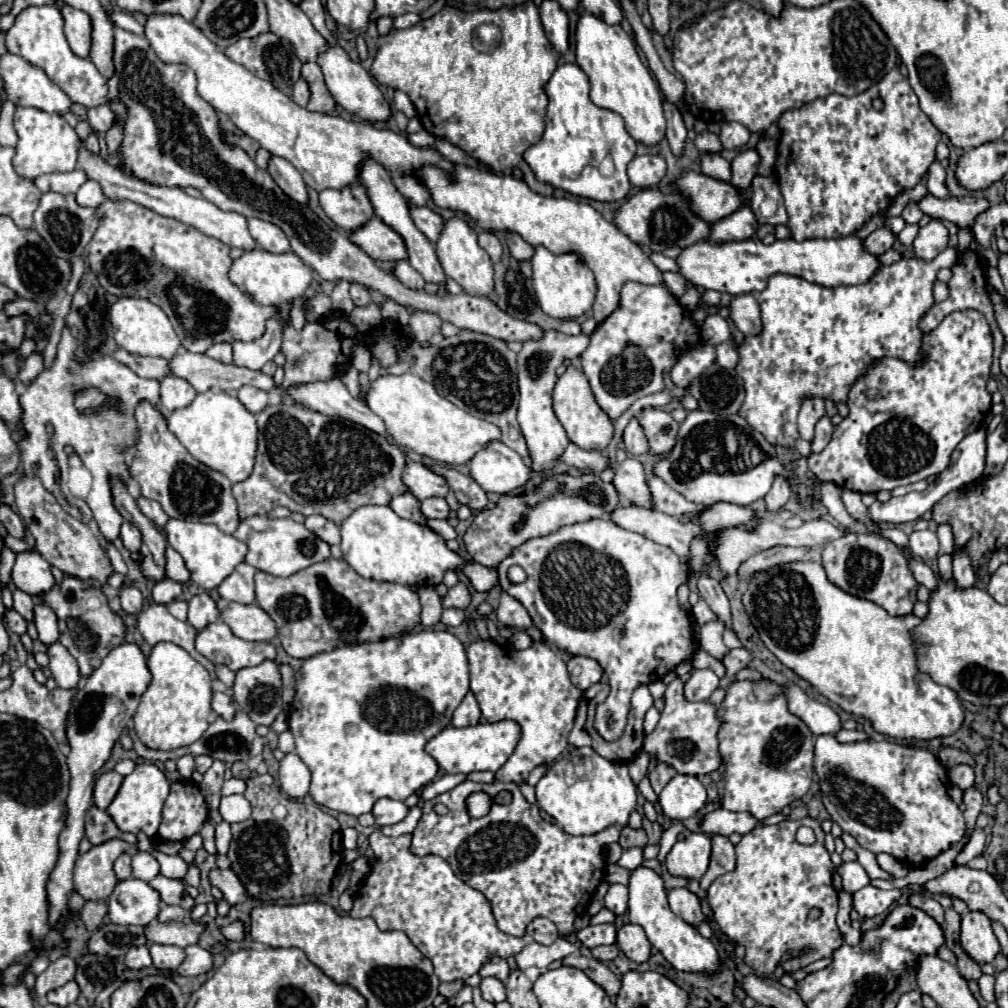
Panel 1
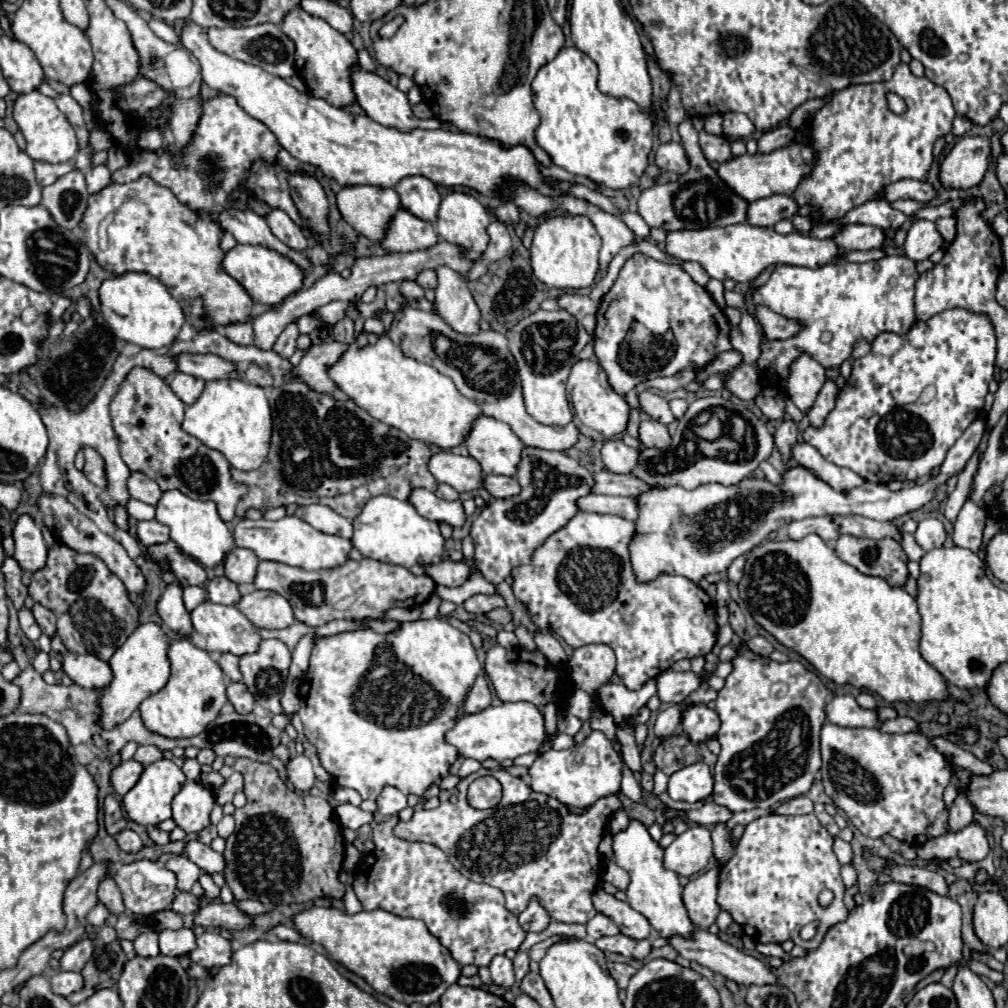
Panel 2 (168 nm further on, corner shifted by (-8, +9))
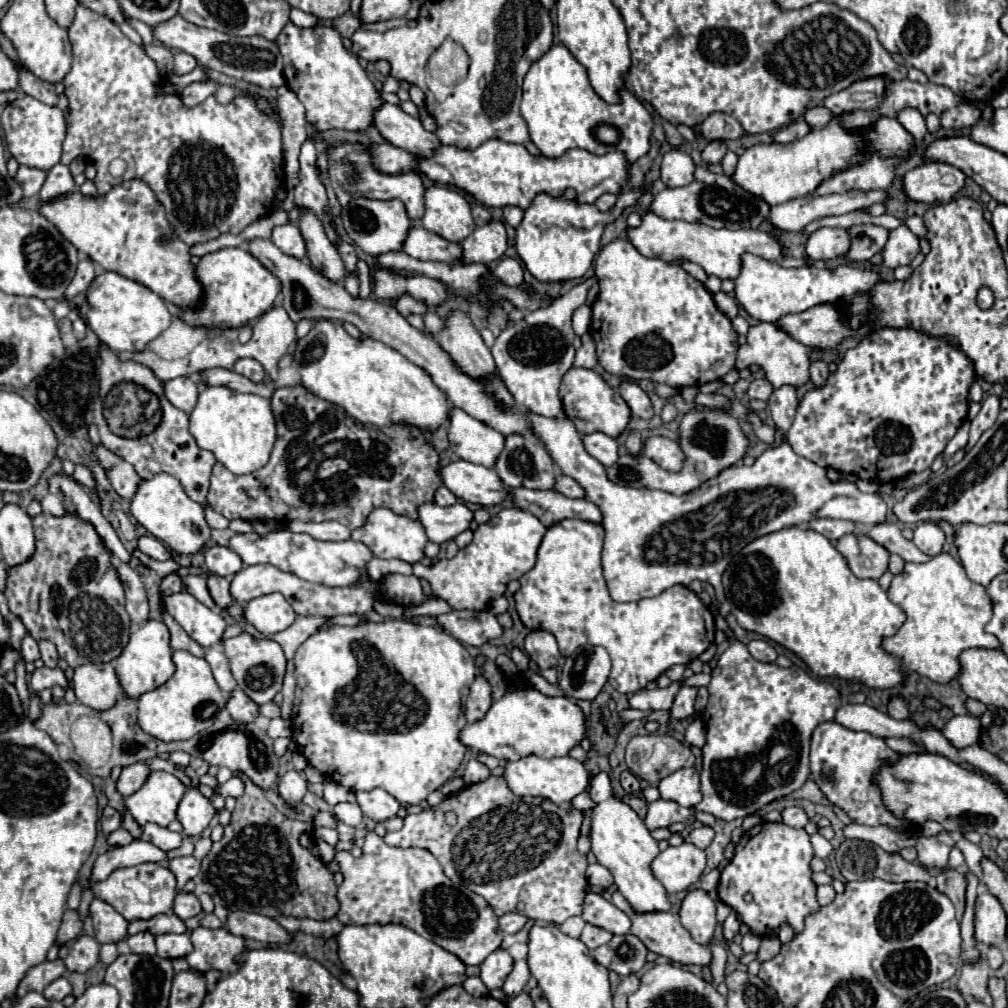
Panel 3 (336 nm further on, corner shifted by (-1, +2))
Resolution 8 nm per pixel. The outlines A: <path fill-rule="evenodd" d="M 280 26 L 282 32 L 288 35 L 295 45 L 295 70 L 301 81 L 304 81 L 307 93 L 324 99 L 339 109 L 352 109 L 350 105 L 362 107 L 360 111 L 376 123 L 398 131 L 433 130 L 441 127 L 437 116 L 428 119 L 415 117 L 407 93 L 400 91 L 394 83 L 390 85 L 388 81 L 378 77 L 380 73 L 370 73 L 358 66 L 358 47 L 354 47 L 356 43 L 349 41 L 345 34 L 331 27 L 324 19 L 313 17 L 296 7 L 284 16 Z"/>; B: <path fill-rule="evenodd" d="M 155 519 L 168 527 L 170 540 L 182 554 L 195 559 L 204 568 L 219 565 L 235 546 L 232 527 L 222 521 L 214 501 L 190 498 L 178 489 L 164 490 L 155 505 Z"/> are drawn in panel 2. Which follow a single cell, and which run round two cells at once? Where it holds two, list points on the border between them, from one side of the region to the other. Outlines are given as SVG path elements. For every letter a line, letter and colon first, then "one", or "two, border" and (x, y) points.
A: two, border (357, 64), (351, 71), (351, 84), (355, 94), (356, 105)
B: one

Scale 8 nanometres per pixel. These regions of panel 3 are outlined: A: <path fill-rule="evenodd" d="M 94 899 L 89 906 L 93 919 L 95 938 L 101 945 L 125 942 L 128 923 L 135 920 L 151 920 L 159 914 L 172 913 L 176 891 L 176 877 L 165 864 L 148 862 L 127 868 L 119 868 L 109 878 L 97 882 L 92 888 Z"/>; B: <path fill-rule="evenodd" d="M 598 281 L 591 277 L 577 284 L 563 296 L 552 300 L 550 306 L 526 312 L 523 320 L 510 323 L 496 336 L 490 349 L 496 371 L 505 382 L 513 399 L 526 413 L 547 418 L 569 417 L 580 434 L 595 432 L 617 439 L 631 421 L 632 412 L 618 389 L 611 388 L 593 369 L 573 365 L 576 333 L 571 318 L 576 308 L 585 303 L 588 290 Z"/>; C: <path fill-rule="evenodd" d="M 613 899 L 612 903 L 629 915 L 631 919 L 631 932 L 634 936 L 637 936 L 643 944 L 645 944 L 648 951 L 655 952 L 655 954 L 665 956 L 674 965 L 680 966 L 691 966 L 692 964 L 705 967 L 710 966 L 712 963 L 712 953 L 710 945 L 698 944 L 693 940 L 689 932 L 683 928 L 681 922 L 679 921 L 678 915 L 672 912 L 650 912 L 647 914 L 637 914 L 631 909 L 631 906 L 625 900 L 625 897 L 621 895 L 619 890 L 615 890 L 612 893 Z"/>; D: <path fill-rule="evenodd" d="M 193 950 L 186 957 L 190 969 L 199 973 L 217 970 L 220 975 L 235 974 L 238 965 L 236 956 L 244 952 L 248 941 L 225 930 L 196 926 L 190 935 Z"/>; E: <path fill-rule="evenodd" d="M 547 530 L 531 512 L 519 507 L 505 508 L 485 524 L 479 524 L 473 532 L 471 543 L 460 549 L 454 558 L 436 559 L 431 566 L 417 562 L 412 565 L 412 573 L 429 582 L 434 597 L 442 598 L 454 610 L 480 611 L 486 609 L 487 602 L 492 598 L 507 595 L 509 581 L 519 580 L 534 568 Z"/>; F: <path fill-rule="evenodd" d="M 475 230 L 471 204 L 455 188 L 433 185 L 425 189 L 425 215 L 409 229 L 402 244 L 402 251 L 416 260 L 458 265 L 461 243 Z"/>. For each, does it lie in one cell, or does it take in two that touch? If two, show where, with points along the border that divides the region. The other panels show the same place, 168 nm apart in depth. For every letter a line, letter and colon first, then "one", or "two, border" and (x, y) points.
A: two, border (94, 897), (96, 896), (107, 901), (128, 922)
B: two, border (573, 366), (562, 376), (559, 383), (558, 395), (565, 415)
C: one
D: one
E: one
F: two, border (417, 223), (448, 241), (460, 243)

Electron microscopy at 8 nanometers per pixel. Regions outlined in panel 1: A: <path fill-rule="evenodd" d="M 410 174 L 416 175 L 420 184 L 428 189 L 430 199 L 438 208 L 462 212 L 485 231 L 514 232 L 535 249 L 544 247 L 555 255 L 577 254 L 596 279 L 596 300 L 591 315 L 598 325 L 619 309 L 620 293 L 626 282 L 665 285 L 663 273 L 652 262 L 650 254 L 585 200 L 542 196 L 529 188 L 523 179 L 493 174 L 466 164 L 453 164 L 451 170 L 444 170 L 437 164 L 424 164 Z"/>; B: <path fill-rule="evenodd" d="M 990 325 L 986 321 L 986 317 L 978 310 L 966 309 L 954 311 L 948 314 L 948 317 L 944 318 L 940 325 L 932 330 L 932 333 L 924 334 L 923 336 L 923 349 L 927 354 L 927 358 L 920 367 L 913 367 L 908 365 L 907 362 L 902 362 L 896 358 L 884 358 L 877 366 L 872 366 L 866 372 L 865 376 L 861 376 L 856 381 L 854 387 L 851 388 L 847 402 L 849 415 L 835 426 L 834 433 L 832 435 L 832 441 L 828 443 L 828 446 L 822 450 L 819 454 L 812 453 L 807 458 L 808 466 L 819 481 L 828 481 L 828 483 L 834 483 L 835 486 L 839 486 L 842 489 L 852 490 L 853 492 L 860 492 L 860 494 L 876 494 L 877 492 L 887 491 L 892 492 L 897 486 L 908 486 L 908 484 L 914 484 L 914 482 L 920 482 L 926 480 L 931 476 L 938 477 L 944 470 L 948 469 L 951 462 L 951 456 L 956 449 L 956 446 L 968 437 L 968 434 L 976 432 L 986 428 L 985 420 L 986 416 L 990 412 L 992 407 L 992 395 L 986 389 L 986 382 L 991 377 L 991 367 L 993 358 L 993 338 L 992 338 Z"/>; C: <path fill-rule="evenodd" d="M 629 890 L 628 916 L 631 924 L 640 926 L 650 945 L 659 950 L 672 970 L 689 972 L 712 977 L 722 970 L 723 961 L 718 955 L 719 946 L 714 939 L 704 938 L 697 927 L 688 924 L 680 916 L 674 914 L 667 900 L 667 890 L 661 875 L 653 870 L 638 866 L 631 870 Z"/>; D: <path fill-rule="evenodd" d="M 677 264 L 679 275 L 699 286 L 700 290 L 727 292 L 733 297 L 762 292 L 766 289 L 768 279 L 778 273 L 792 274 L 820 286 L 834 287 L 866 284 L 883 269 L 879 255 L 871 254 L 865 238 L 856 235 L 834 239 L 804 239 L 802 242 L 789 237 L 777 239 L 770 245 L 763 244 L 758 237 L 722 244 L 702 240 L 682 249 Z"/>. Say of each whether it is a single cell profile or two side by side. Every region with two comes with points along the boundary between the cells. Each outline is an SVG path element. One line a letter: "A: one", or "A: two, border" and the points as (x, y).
A: one
B: one
C: one
D: one

